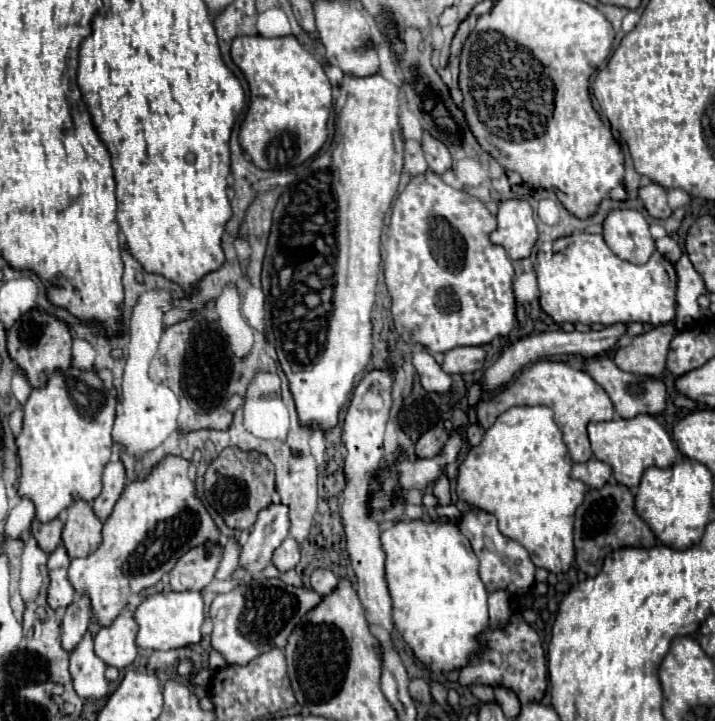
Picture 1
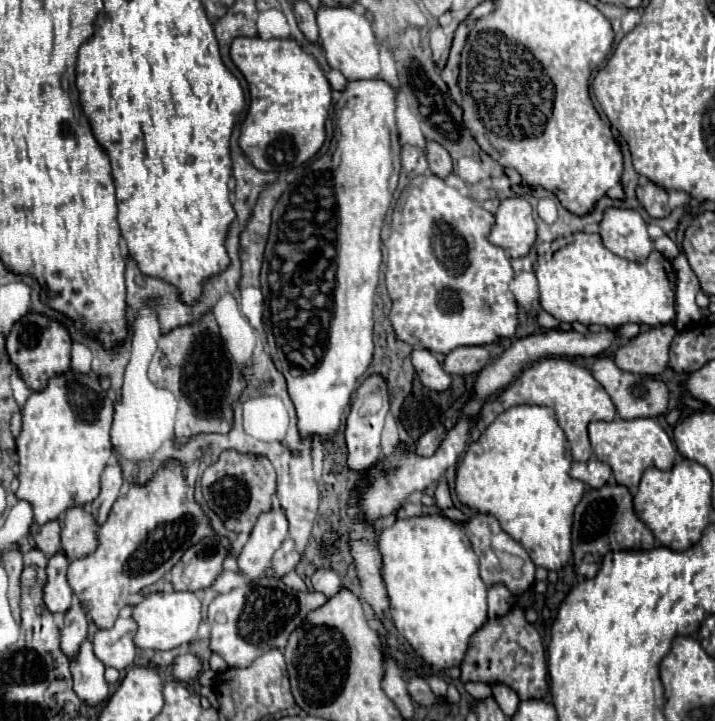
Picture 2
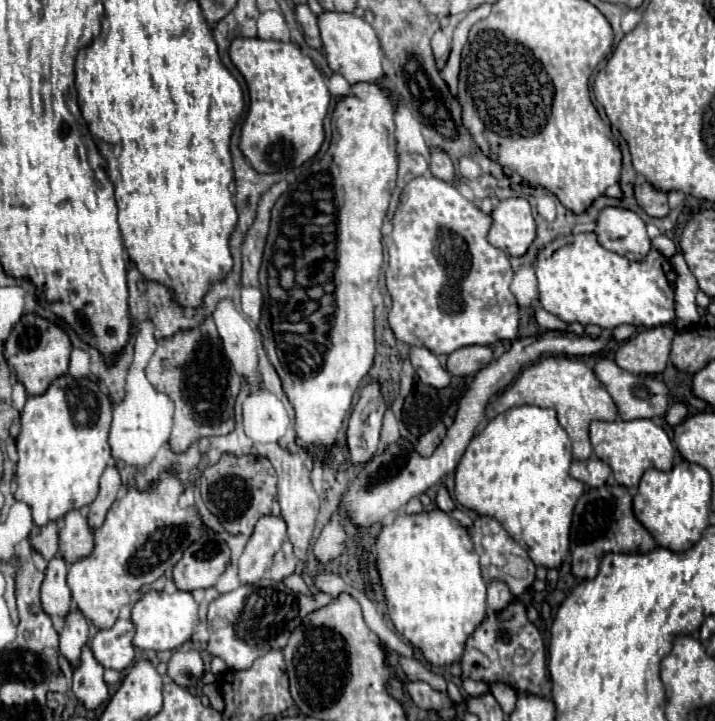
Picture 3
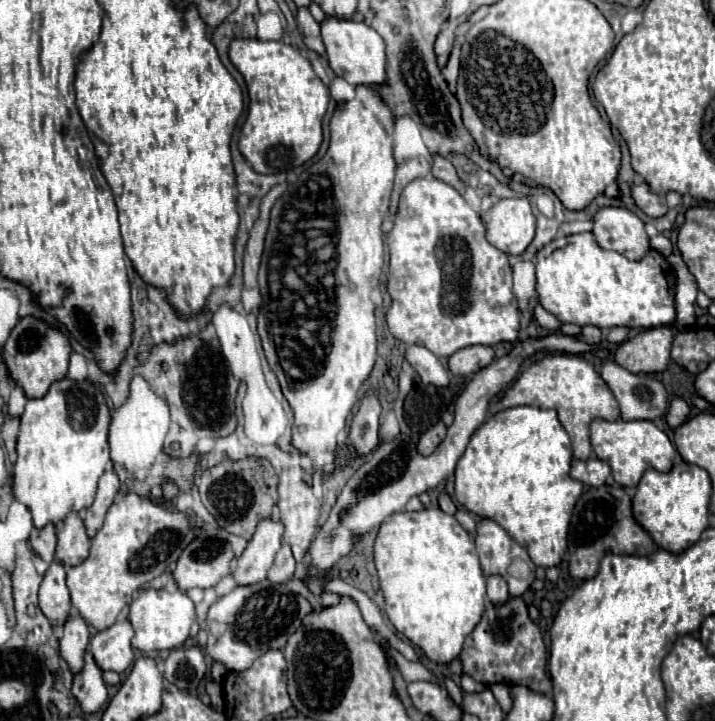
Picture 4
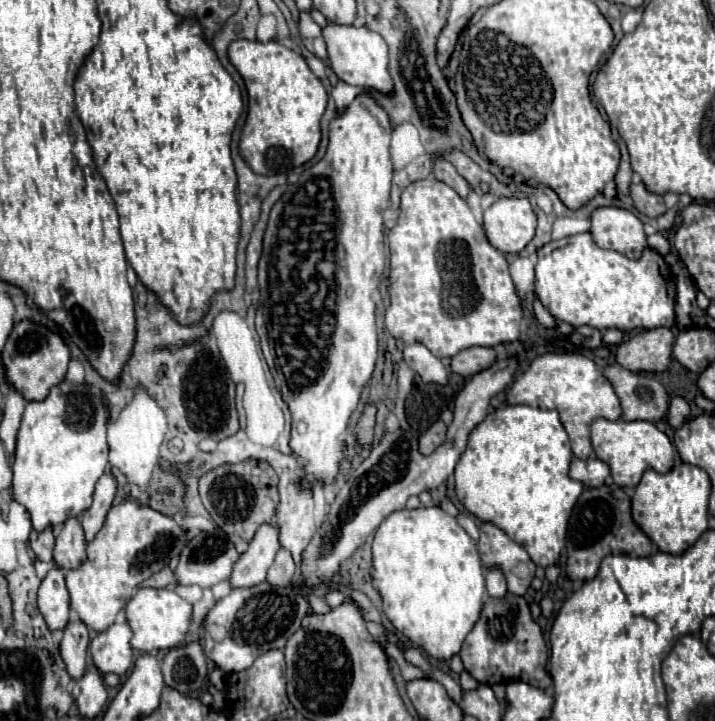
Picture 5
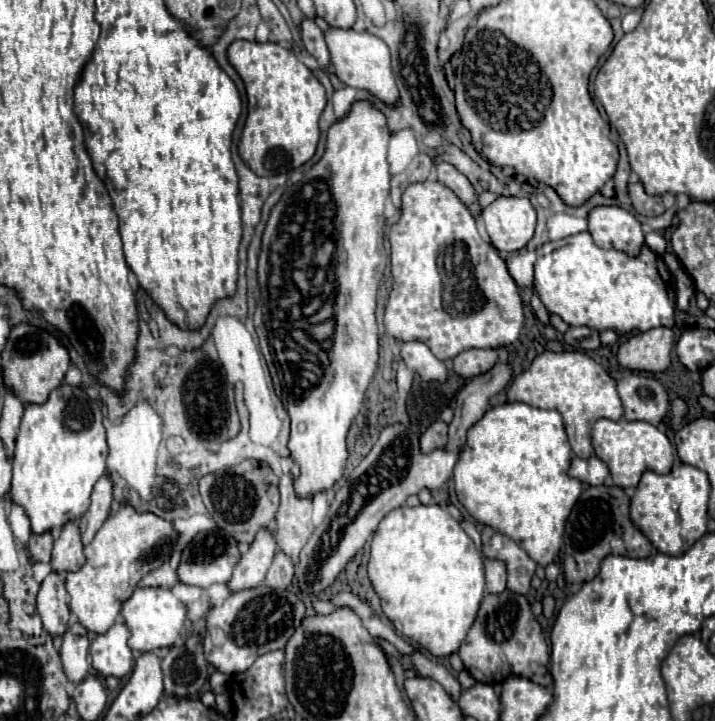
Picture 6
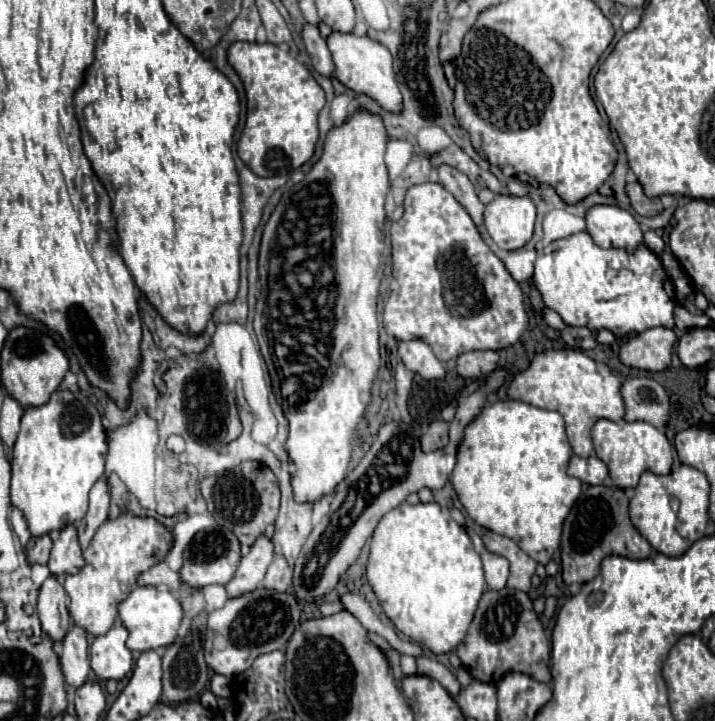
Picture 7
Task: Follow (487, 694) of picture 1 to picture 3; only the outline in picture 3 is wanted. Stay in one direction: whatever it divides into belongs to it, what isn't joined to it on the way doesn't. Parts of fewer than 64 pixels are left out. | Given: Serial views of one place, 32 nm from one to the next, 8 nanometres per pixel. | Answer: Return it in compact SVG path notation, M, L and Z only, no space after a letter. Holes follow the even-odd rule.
M464 680L464 690L470 694L470 696L482 696L482 694L488 694L490 688L484 684L484 682L474 682L474 680Z

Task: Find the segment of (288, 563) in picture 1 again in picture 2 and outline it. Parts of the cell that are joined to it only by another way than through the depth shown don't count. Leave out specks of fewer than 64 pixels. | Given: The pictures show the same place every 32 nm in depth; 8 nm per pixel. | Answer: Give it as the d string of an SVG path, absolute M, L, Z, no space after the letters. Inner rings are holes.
M292 538L284 540L284 544L276 550L272 558L272 568L276 570L276 578L282 578L290 570L294 570L298 562L300 562L300 554L296 552L296 544L292 544Z

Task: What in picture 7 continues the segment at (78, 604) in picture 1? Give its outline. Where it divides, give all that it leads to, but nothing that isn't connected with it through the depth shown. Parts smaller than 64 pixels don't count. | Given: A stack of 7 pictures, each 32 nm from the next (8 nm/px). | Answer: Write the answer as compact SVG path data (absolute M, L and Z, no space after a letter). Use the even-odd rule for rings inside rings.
M72 626L62 642L62 656L60 656L62 672L66 676L66 682L74 688L82 686L88 680L90 674L90 662L88 662L88 640L86 632L80 626Z

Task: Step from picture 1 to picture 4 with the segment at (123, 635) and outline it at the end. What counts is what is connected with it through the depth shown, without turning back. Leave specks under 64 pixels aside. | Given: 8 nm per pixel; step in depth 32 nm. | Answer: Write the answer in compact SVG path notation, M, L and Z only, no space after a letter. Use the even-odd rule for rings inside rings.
M118 620L114 626L100 630L88 644L90 654L102 670L114 670L122 674L134 664L132 640L134 628L128 620Z

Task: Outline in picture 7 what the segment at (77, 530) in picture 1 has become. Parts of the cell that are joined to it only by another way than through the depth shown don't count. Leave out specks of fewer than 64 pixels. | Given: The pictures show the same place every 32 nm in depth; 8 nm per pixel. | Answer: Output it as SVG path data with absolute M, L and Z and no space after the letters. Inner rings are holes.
M68 524L60 532L58 540L54 542L48 566L50 566L50 572L60 576L60 578L66 574L76 574L84 566L82 548L78 542L78 532L72 524Z

